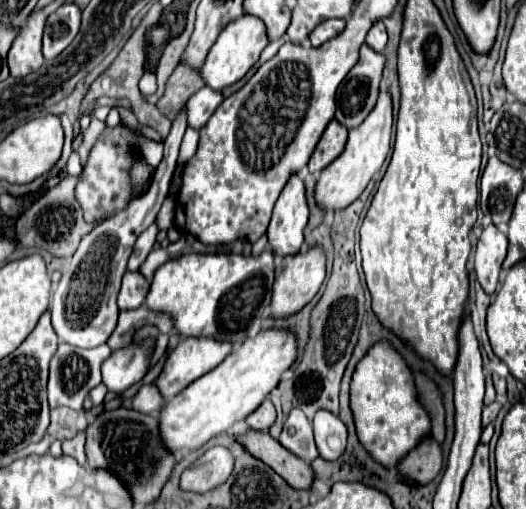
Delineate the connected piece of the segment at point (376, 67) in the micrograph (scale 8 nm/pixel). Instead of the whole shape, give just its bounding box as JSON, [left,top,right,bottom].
[335,44,385,128]

